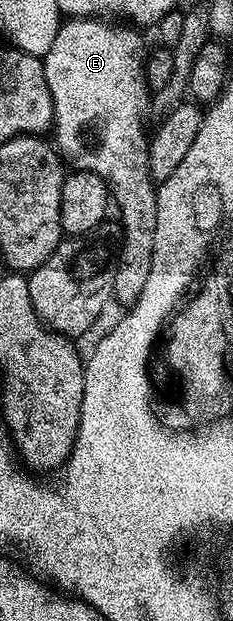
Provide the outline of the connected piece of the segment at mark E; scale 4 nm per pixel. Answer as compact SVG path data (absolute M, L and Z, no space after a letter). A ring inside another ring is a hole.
M80 17L70 18L62 22L59 33L55 33L55 41L51 41L51 49L43 57L45 64L45 76L47 77L47 89L51 89L51 101L53 102L53 126L52 134L57 134L55 146L64 162L75 171L90 171L108 185L111 192L112 202L121 210L121 227L119 226L119 250L117 252L117 268L115 269L115 285L113 286L113 299L116 302L133 304L143 293L143 285L147 285L147 277L151 273L151 257L155 253L155 217L157 216L157 187L153 178L149 176L149 135L145 131L145 114L151 111L151 88L145 79L145 62L147 50L145 43L141 40L142 32L133 25L122 25L117 21L106 21L101 17L83 19Z

